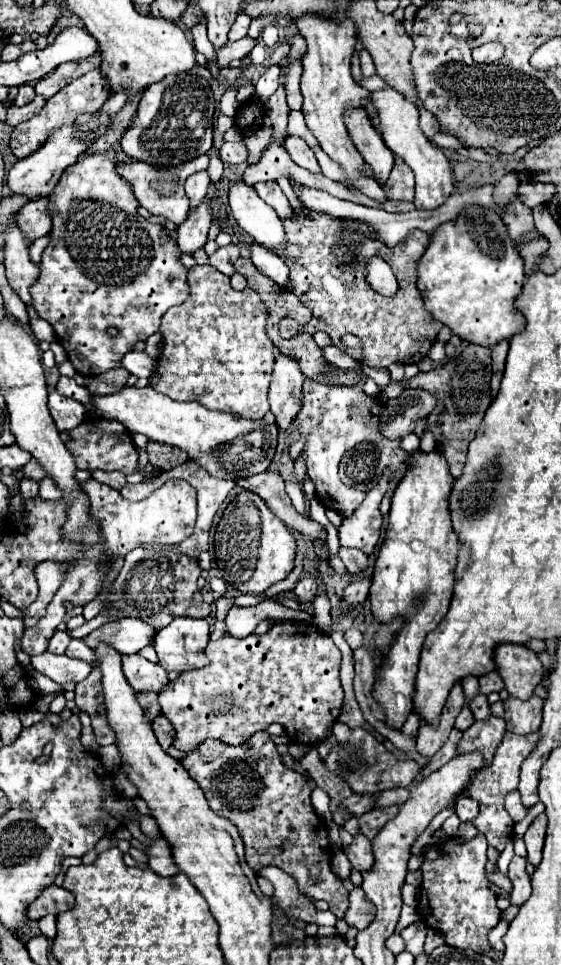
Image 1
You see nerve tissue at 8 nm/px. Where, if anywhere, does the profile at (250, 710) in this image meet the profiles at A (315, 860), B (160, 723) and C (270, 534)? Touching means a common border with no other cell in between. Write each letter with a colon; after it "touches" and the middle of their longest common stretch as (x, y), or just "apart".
A: touches (224, 741)
B: touches (171, 725)
C: apart

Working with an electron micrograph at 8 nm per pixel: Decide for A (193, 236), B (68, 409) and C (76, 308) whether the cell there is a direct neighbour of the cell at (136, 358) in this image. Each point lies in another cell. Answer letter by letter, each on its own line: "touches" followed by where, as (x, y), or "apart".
A: apart
B: apart
C: touches (123, 356)

